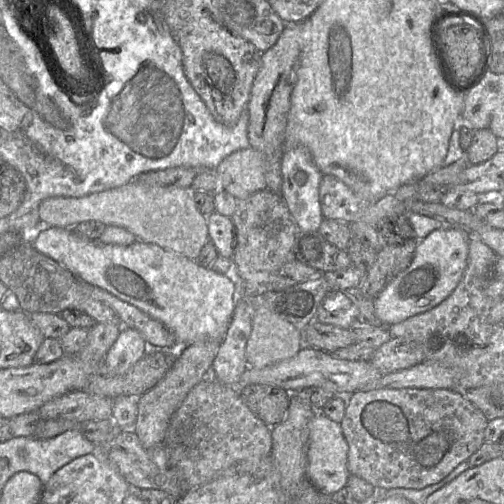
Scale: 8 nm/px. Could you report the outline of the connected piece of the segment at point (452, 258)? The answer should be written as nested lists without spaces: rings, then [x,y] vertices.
[[[444,226],[419,241],[410,265],[374,298],[375,313],[382,326],[402,322],[443,302],[461,281],[467,266],[469,232]]]

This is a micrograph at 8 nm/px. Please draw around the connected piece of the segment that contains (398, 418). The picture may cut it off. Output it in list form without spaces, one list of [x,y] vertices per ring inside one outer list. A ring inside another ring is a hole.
[[[380,388],[370,391],[357,391],[344,398],[346,399],[346,410],[340,425],[349,446],[347,463],[348,471],[351,475],[364,479],[378,489],[423,489],[427,486],[436,484],[448,476],[459,464],[467,462],[468,459],[480,449],[483,443],[485,443],[484,432],[489,421],[476,406],[465,398],[464,393],[456,390]]]

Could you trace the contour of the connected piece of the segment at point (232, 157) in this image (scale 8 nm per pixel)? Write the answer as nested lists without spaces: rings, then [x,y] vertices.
[[[252,147],[231,153],[215,170],[220,178],[220,189],[237,200],[266,189],[265,158]]]

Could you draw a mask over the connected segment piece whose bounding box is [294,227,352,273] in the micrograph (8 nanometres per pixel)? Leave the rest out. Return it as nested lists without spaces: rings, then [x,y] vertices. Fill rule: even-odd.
[[[297,227],[297,238],[294,246],[294,253],[295,253],[295,258],[297,260],[312,268],[315,268],[321,273],[343,270],[352,265],[351,260],[347,254],[347,251],[340,250],[337,247],[330,244],[329,242],[327,242],[318,231],[303,233],[303,232],[298,232],[298,227]]]

